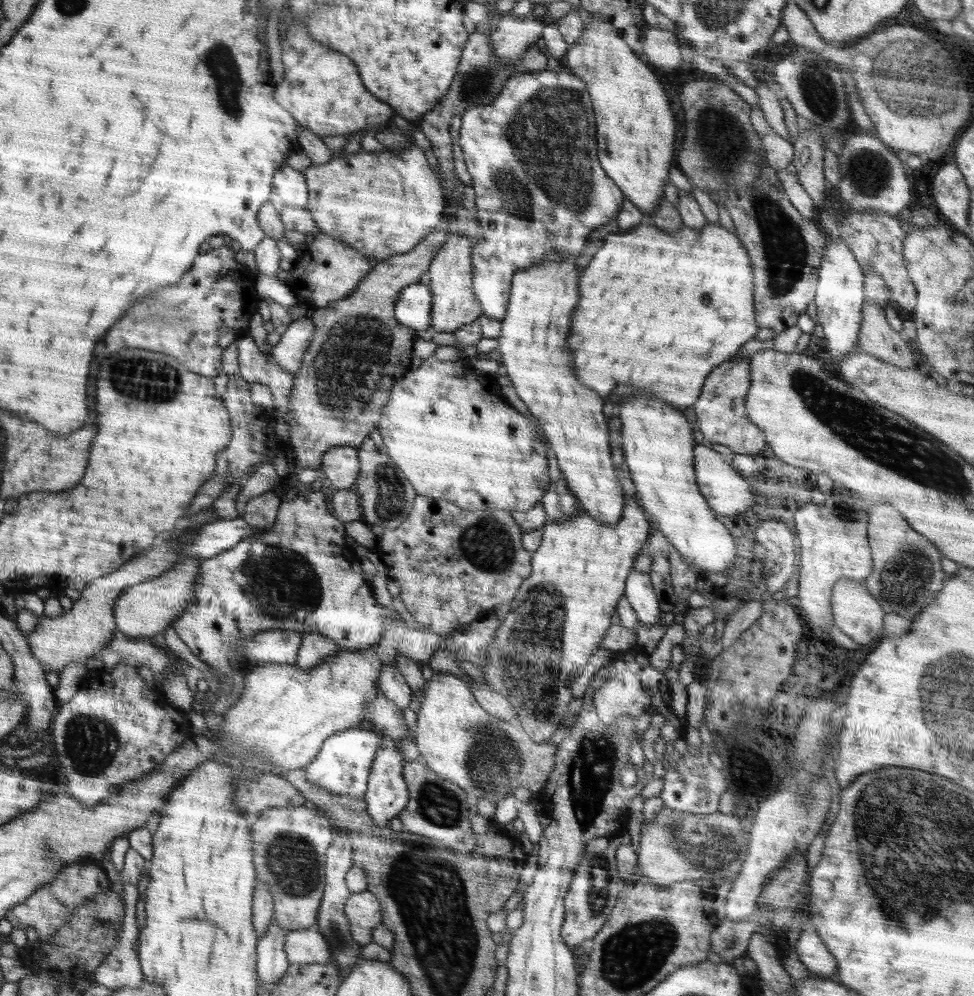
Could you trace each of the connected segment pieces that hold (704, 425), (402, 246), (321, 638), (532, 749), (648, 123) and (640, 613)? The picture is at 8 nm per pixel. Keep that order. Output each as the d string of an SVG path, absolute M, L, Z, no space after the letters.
M735 353L724 361L706 378L700 398L694 402L694 410L698 421L698 430L702 432L704 443L723 444L734 453L756 455L766 446L763 430L760 430L748 417L746 412L746 396L752 384L749 359L739 357Z
M419 146L404 149L399 154L390 150L346 154L321 165L311 165L302 173L309 192L308 212L319 231L350 245L368 258L374 257L378 262L412 250L443 219L445 198L439 180Z
M320 633L304 634L295 666L310 671L317 664L323 663L323 660L329 656L337 655L338 651L339 646L327 636Z
M433 674L422 690L422 702L417 713L414 738L420 751L420 758L436 775L462 788L474 801L488 798L495 804L499 800L515 793L520 787L526 787L537 796L541 795L547 784L548 774L554 768L554 756L558 745L552 742L534 742L524 732L520 724L510 724L488 714L472 694L469 684L453 674Z
M590 15L590 21L583 24L580 38L573 45L569 45L563 66L568 67L585 82L592 98L596 121L597 157L600 158L601 167L618 185L626 199L632 201L644 214L651 214L664 199L664 183L670 181L668 171L672 167L676 130L670 102L662 90L660 80L654 76L654 69L648 62L639 59L612 23L596 15Z
M632 569L625 582L624 596L636 611L639 624L649 627L660 618L660 607L648 573Z

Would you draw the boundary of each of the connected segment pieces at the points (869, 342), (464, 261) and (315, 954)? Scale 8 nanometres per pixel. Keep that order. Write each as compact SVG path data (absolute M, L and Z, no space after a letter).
M865 300L861 315L862 328L858 336L858 347L862 351L898 368L916 368L916 354L908 348L900 333L890 327L884 308L876 302Z
M457 232L450 235L436 253L428 268L432 310L430 329L436 333L453 333L472 324L483 314L472 290L472 247L466 235Z
M318 928L289 931L284 950L290 964L328 964L331 962L331 948Z

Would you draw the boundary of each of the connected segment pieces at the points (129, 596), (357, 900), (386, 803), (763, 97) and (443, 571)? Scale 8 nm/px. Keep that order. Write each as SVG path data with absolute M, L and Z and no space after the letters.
M202 558L183 559L168 572L125 588L113 604L117 630L130 639L159 638L163 630L170 627L171 622L183 613L188 599L193 595L201 560Z
M368 891L351 893L347 898L345 915L352 938L362 947L373 942L373 930L382 923L379 900Z
M382 736L380 742L380 750L376 752L374 762L372 764L367 791L362 796L367 805L367 812L377 826L388 826L393 818L396 818L400 812L408 805L409 793L404 782L403 767L405 761L402 760L402 754L398 752L394 739L392 737Z
M762 81L758 83L755 90L756 95L758 95L758 111L761 113L759 116L765 119L776 134L794 142L794 138L789 135L785 123L784 109L777 95Z
M416 495L413 502L413 509L410 511L408 518L398 528L384 530L384 534L378 539L374 551L387 568L388 578L393 579L394 582L398 582L398 586L400 586L399 596L402 598L402 602L404 602L408 612L414 616L415 622L439 635L448 635L453 631L460 630L462 626L476 621L478 616L482 616L482 612L492 610L494 606L502 604L502 602L508 602L508 600L512 600L516 596L520 585L530 576L531 558L533 557L532 551L522 548L523 533L521 526L513 519L511 513L504 510L495 510L494 512L464 510L444 499Z

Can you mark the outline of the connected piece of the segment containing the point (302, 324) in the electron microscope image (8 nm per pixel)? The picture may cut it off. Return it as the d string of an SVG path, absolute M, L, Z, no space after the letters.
M302 316L300 320L293 321L270 352L279 367L292 376L299 371L302 355L310 346L314 335L314 324L310 319L311 317Z

